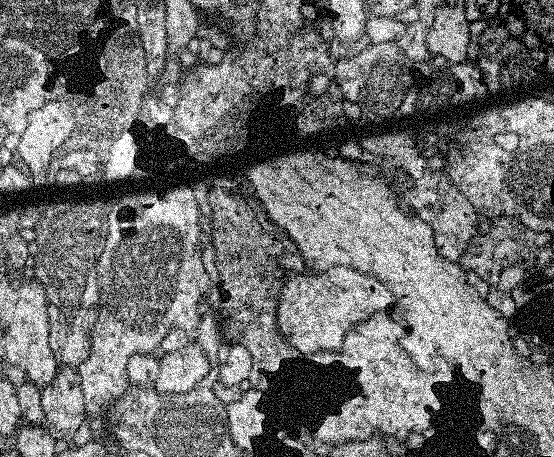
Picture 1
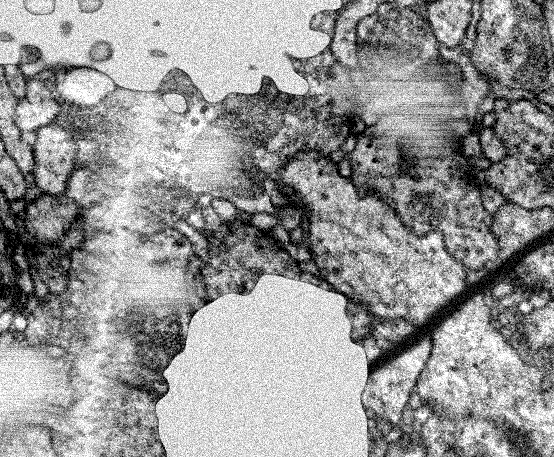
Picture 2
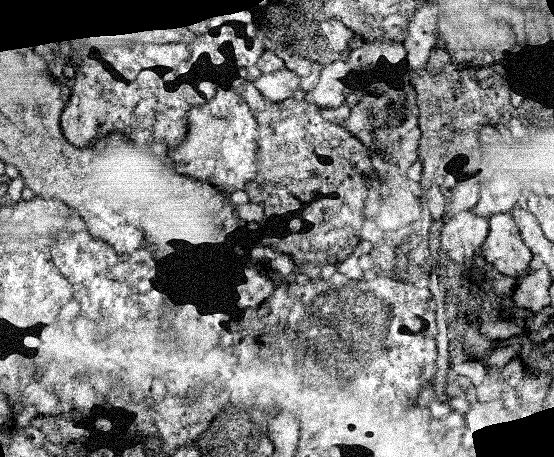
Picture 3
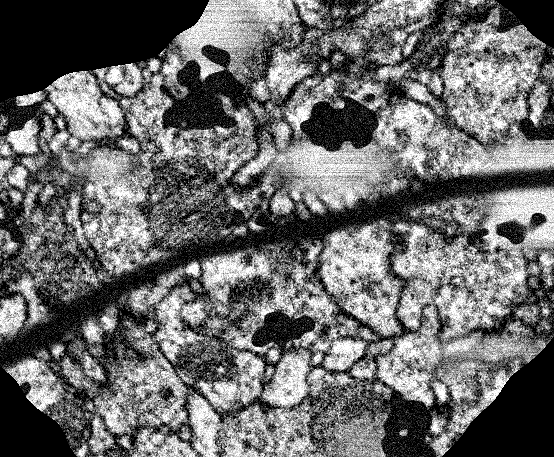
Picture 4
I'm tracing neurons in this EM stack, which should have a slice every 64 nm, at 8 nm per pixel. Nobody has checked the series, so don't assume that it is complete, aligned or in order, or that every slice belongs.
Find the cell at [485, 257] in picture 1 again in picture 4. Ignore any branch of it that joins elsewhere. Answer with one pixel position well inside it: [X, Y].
[488, 69]

